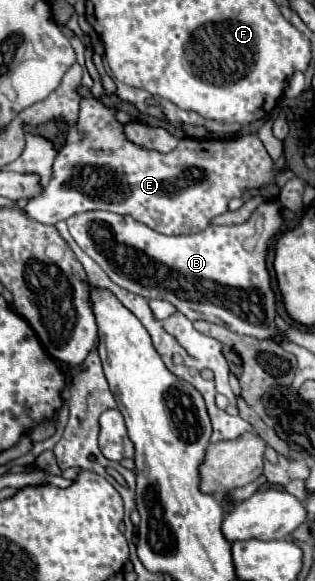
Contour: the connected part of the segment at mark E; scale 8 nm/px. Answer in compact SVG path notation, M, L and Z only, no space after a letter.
M95 98L81 100L77 132L79 140L67 142L57 152L49 186L39 196L31 198L25 206L27 216L41 224L55 224L59 220L67 220L77 212L109 210L117 214L131 214L135 220L147 224L161 234L197 234L209 226L211 218L227 212L227 204L231 198L241 198L245 190L257 190L261 186L267 186L273 182L275 176L275 164L257 134L247 134L233 140L185 138L179 140L179 146L173 152L161 154L131 144L123 134L123 126L115 120L115 112L111 108L105 108Z

